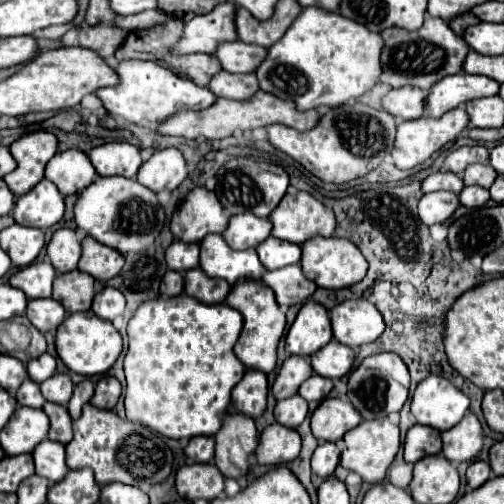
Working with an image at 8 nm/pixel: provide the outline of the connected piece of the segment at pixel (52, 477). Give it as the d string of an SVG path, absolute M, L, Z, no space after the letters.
M42 440L32 452L34 464L36 464L36 474L48 478L52 484L56 480L62 480L68 472L68 466L64 462L64 446L52 440Z

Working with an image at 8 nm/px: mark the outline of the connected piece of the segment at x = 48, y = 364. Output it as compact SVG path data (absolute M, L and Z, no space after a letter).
M42 354L40 358L30 360L26 368L28 368L28 376L40 384L46 378L50 378L52 374L56 374L56 360L50 354Z

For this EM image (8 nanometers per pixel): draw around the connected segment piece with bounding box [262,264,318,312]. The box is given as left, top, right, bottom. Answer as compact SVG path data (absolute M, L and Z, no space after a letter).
M300 264L270 270L262 276L262 280L266 282L266 286L272 288L272 292L276 296L276 302L280 304L280 308L284 312L292 304L300 304L300 302L308 300L314 294L314 290L318 288L312 280L306 280Z

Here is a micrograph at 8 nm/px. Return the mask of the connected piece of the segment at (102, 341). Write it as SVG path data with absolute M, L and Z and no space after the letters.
M90 310L88 312L76 312L76 314L70 314L58 326L56 352L58 352L60 360L68 366L68 370L72 370L76 374L84 374L84 376L106 374L122 352L122 336L112 326L112 322L106 322L98 316L94 316Z

